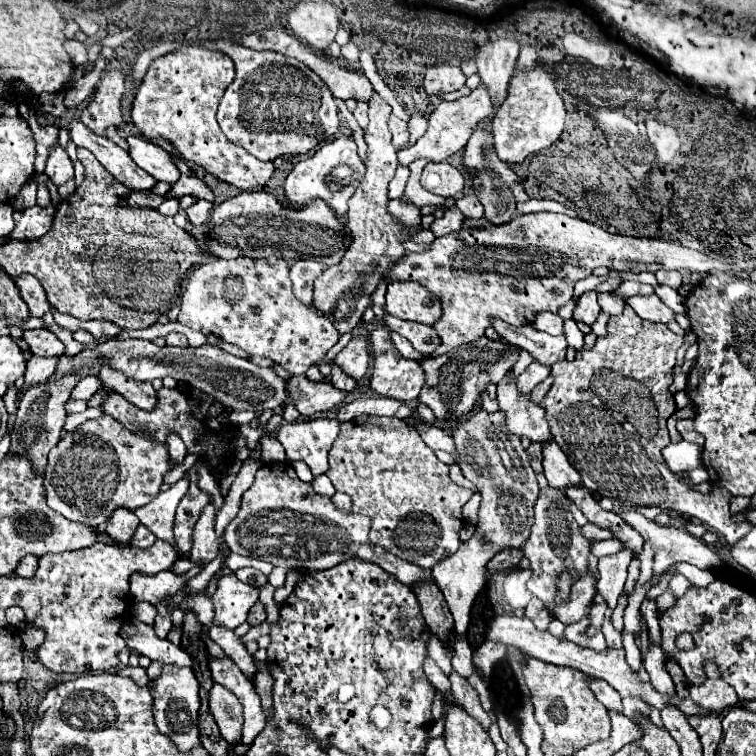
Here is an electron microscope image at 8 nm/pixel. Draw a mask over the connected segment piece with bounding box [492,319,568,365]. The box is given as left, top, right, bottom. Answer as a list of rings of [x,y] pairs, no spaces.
[[[492,319],[492,327],[500,335],[502,341],[526,349],[542,365],[554,365],[566,357],[568,343],[566,343],[564,335],[552,337],[548,333],[534,329],[532,325],[512,327],[512,325],[504,323],[502,319]]]

